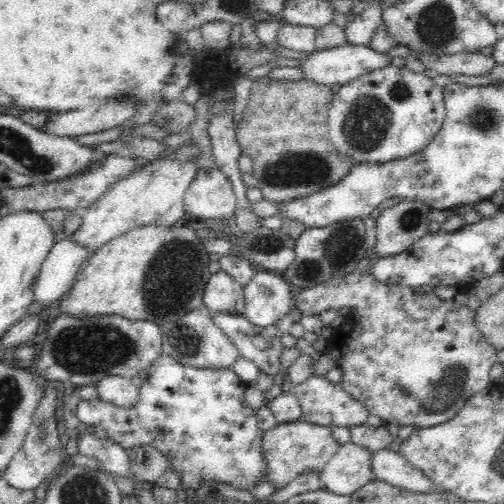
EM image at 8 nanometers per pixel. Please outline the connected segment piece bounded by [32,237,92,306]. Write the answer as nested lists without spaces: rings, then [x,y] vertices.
[[[69,237],[55,242],[44,259],[32,288],[32,301],[52,304],[72,288],[82,265],[92,254]]]

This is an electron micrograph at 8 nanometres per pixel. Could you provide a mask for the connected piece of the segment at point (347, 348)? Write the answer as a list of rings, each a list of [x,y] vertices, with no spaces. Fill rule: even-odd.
[[[368,270],[301,289],[300,293],[294,296],[294,307],[296,315],[320,314],[324,310],[340,311],[341,308],[350,308],[345,321],[330,338],[327,354],[342,369],[344,376],[340,384],[344,391],[360,402],[370,415],[380,417],[385,424],[396,423],[400,427],[416,424],[416,428],[427,428],[448,422],[459,414],[472,396],[488,388],[489,372],[498,364],[499,351],[484,339],[484,335],[475,325],[475,313],[465,304],[456,303],[454,298],[442,301],[433,290],[382,284]],[[396,388],[416,396],[420,404],[418,416],[404,416],[404,412],[400,412],[402,416],[396,416]]]

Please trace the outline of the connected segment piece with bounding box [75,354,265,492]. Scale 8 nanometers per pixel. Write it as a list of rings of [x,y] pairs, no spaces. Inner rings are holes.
[[[163,355],[152,363],[151,375],[139,389],[140,398],[132,408],[118,408],[99,400],[81,400],[75,410],[75,417],[83,425],[95,425],[100,434],[128,450],[143,444],[152,445],[168,457],[170,469],[180,470],[184,489],[198,491],[201,481],[211,485],[219,482],[230,484],[236,489],[253,489],[264,477],[264,457],[260,456],[260,442],[263,431],[258,429],[257,412],[244,405],[243,397],[247,383],[242,382],[231,368],[192,369],[184,362],[178,363]]]

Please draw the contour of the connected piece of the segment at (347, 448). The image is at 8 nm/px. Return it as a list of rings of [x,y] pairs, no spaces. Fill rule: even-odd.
[[[351,440],[340,446],[319,477],[322,489],[333,494],[352,495],[374,480],[371,450]]]

